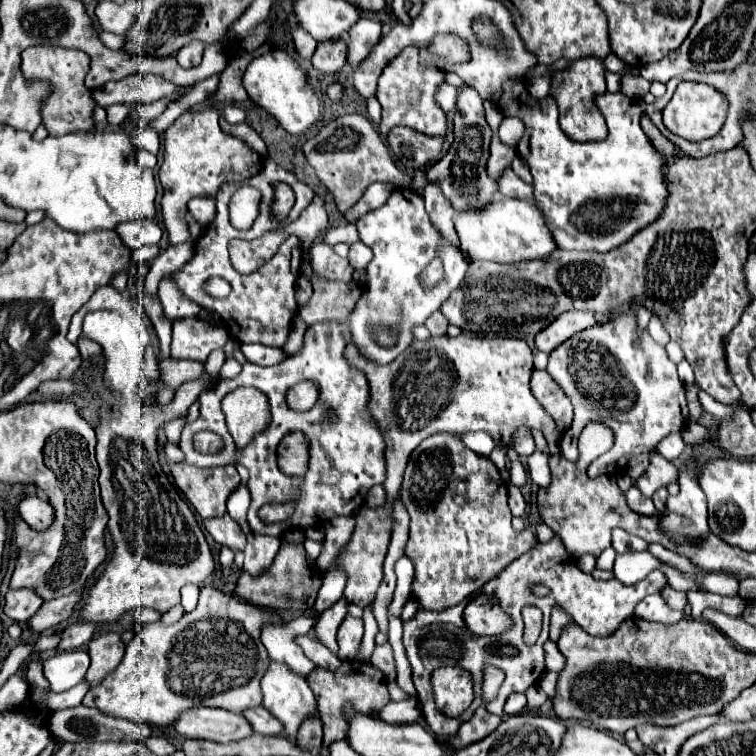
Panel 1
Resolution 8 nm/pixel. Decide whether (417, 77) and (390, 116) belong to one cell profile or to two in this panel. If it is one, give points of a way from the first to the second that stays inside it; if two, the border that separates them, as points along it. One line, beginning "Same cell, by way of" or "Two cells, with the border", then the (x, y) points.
Same cell, by way of (409, 99)

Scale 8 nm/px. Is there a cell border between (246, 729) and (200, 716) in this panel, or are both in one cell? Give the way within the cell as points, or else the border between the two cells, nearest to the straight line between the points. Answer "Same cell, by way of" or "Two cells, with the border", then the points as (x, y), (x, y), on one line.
Same cell, by way of (244, 726)

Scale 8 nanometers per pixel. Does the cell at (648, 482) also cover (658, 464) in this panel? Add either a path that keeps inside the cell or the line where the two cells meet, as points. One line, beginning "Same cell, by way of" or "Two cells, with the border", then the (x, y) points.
Same cell, by way of (649, 487), (657, 475)

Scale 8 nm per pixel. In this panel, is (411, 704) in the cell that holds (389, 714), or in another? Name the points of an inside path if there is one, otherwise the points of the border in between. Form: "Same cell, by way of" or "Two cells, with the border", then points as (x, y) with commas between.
Same cell, by way of (400, 708)

